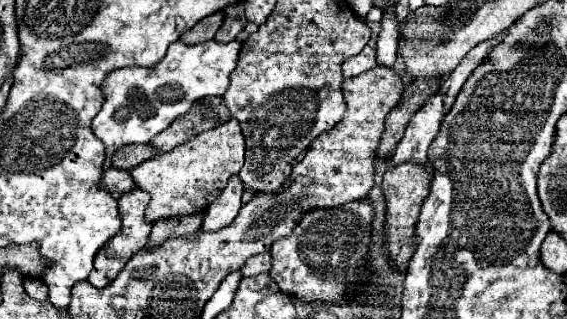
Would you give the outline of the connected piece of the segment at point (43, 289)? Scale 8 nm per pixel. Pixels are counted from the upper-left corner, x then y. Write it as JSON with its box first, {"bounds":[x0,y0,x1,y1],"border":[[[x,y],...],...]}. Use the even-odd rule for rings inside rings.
{"bounds":[23,279,47,301],"border":[[[25,279],[23,287],[27,291],[29,297],[37,299],[37,301],[45,301],[47,299],[47,285],[43,285],[43,281],[39,279]]]}

